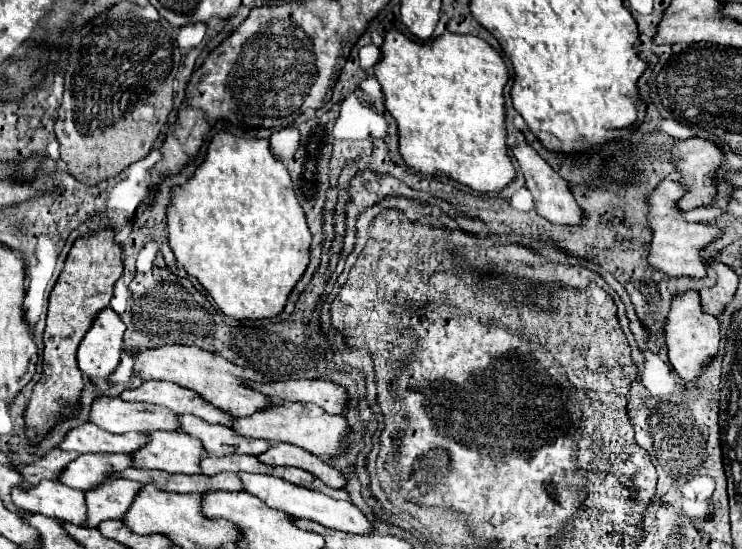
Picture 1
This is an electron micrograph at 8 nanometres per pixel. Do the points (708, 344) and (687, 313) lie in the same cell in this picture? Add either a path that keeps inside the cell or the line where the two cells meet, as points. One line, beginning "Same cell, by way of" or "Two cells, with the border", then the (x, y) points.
Same cell, by way of (697, 329)

